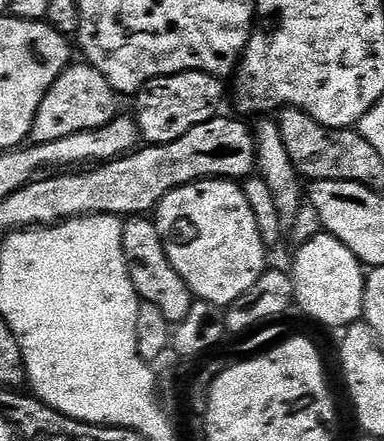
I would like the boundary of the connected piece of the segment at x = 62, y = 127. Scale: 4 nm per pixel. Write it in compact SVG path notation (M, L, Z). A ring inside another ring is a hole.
M71 64L61 72L61 75L54 80L53 86L46 92L34 116L31 141L35 144L50 144L52 140L63 140L66 136L74 136L78 132L90 132L102 128L110 124L112 118L117 117L116 101L118 101L118 95L106 80L106 76L102 76L102 72L98 72L93 66L87 64L81 64L81 66Z

